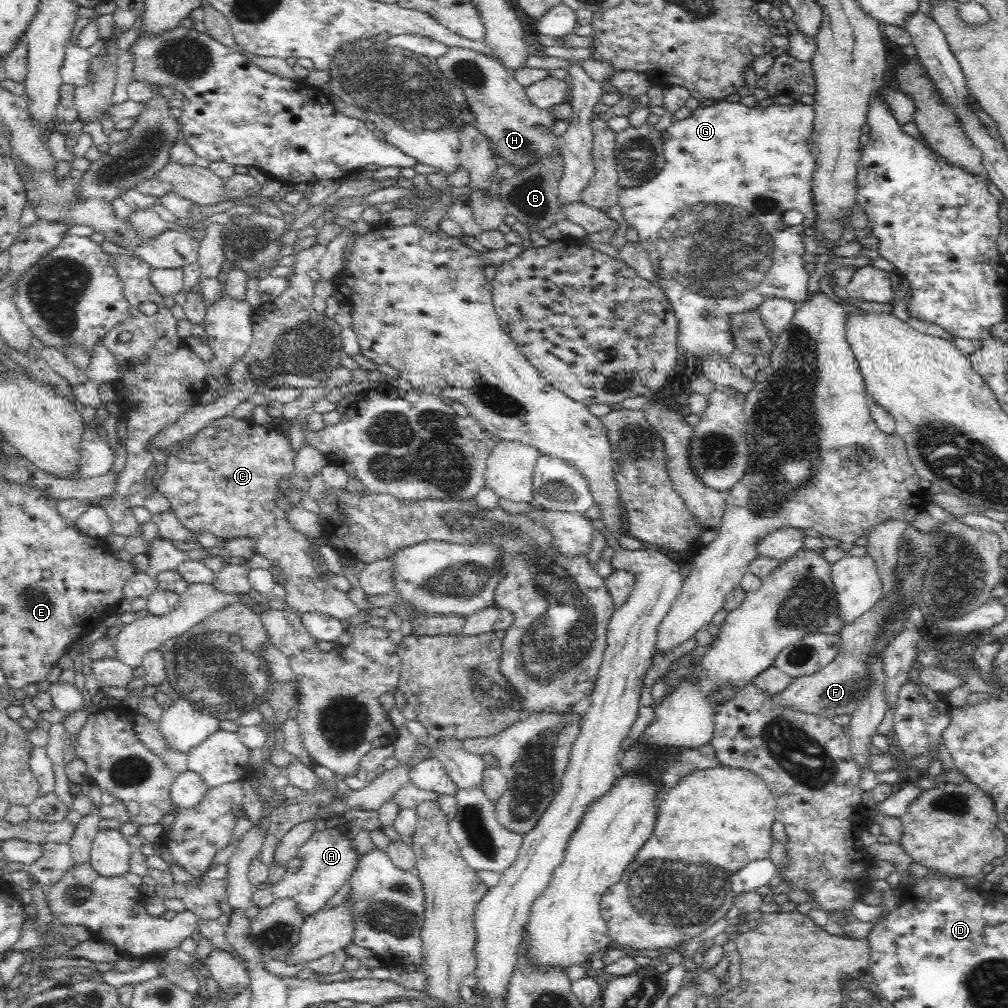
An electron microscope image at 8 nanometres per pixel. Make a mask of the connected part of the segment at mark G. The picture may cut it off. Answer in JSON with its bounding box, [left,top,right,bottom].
[618,100,817,360]

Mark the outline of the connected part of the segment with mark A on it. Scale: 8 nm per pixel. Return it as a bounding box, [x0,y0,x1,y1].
[252,822,359,918]

